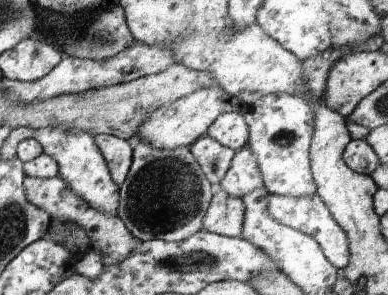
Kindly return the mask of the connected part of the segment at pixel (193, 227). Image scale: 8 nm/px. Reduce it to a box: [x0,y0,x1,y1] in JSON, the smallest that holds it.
[94,133,216,242]

